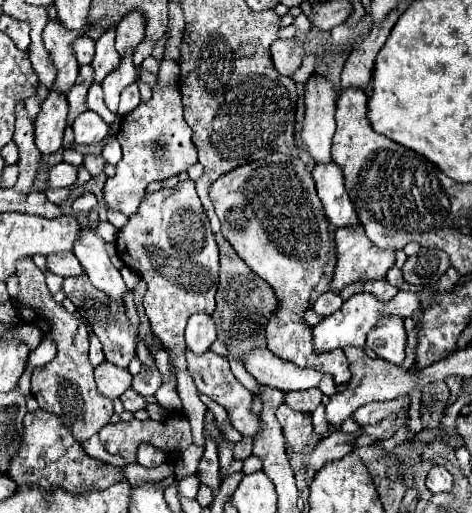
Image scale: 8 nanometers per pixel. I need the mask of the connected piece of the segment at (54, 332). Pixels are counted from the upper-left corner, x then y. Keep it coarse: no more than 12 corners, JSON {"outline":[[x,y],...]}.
{"outline":[[30,257],[16,269],[22,321],[58,347],[32,395],[84,443],[114,413],[98,393],[88,327],[52,299]]}

